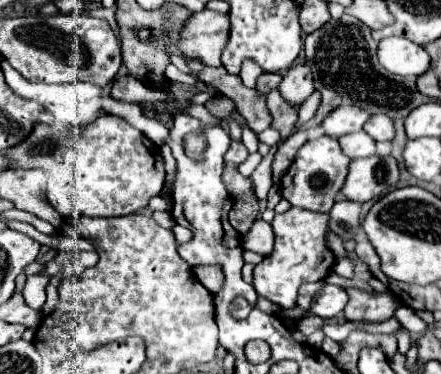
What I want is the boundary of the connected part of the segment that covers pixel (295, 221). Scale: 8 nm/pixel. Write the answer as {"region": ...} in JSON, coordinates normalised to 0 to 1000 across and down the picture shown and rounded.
{"region":[[[655,556],[642,572],[624,572],[615,599],[624,620],[624,663],[574,717],[574,765],[587,791],[637,824],[664,824],[673,775],[687,754],[723,754],[751,727],[760,711],[760,684],[737,642],[741,620],[751,615],[741,588],[741,572],[683,556]]]}

